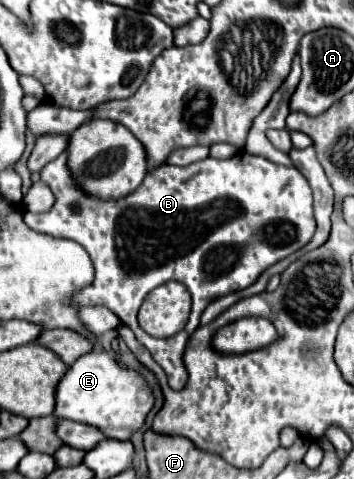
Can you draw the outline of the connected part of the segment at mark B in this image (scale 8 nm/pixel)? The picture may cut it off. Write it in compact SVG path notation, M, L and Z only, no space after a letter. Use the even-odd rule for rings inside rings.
M65 152L47 164L41 172L41 180L51 188L55 196L55 204L49 212L43 214L25 214L25 224L43 234L51 234L57 238L69 238L79 242L93 266L95 266L95 280L75 294L75 304L79 306L107 306L113 310L125 326L129 326L135 338L151 352L153 360L165 370L169 378L169 386L179 390L187 382L187 372L181 362L183 348L189 336L199 326L199 318L209 302L217 300L219 296L227 296L231 292L243 290L251 286L259 274L279 262L281 258L297 252L305 246L313 232L315 232L315 218L313 218L313 196L307 180L301 176L297 168L287 168L269 162L263 156L253 156L249 152L239 152L239 156L231 160L213 160L207 158L205 162L195 162L187 168L165 164L155 172L147 174L143 184L125 198L119 200L99 200L89 198L81 190L73 186L71 172L67 168ZM165 282L183 282L191 292L192 305L187 326L171 336L171 338L153 338L143 332L137 324L137 312L143 298L157 286Z

